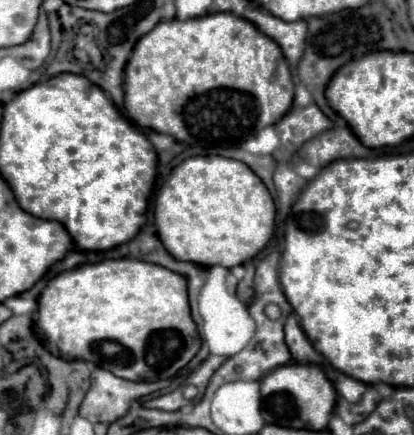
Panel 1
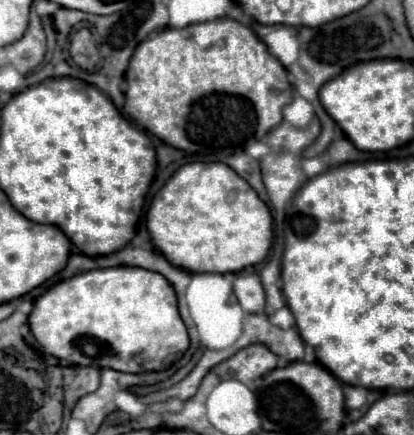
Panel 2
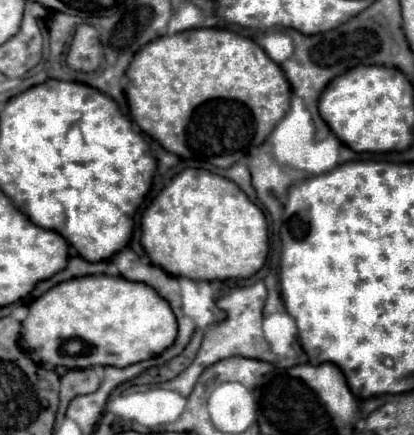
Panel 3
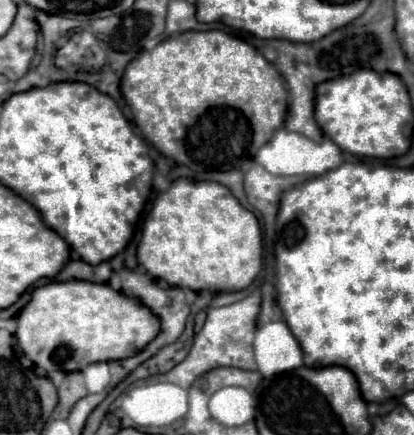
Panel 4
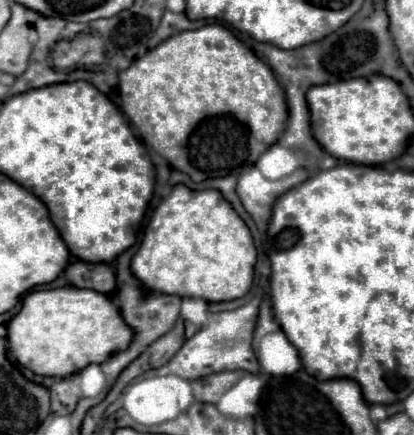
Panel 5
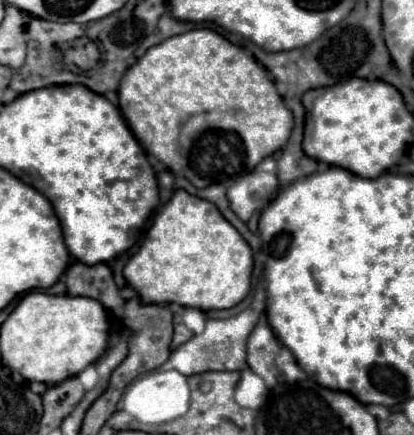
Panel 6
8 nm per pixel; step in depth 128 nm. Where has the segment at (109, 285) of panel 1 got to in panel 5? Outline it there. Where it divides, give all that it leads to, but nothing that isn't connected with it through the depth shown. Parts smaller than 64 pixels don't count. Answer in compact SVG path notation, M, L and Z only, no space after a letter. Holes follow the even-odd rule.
M74 286L56 288L56 290L34 290L22 300L22 310L8 322L8 346L16 356L18 364L26 370L32 370L40 376L64 378L76 374L88 364L102 364L114 352L128 348L132 340L132 330L124 324L120 312L112 304L112 300L100 292L82 290Z

